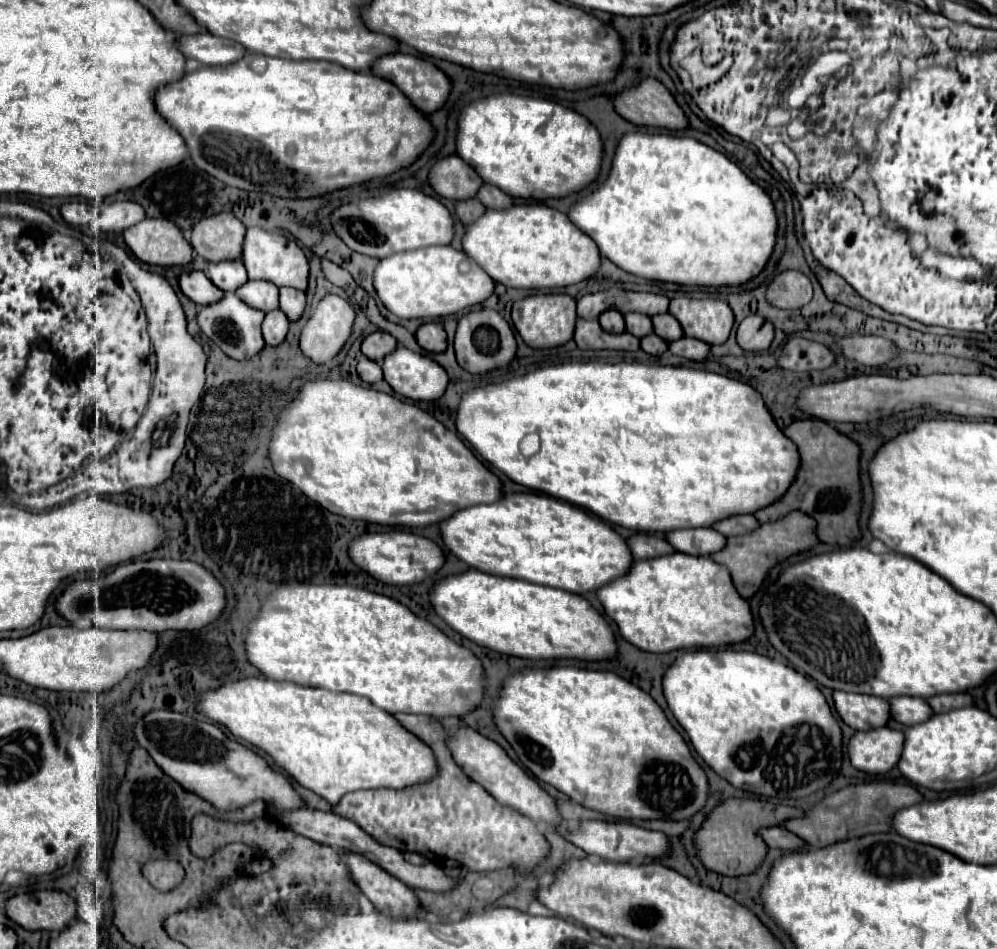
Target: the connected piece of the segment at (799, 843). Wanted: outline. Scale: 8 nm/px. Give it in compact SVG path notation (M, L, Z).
M771 826L771 828L763 828L759 830L759 836L765 840L767 846L771 848L781 848L781 850L797 850L803 848L803 840L797 838L795 834L779 828L779 826Z

